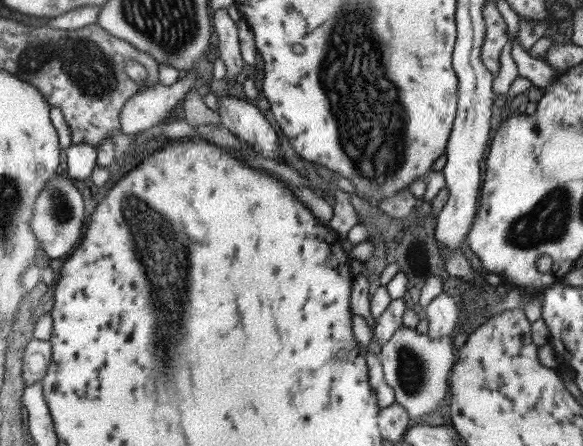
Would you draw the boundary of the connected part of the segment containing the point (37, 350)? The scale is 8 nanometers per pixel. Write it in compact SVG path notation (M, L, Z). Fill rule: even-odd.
M31 340L24 346L21 357L21 375L24 387L41 381L50 360L51 347L47 341Z

